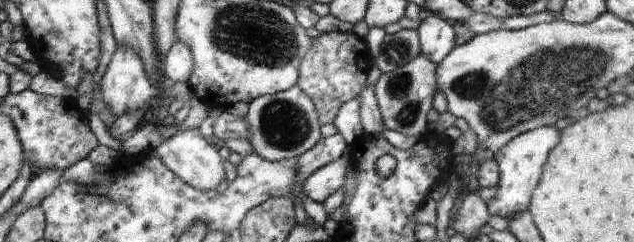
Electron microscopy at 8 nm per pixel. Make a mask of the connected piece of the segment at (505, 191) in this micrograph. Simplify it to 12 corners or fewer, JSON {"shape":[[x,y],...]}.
{"shape":[[542,126],[492,155],[500,188],[487,205],[509,218],[527,209],[561,131]]}

